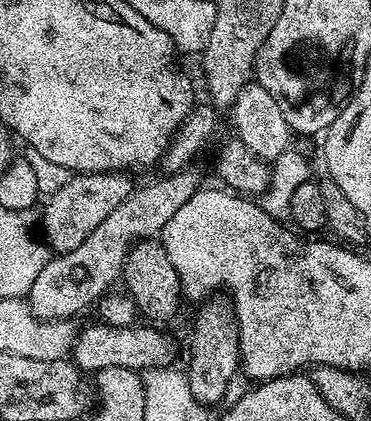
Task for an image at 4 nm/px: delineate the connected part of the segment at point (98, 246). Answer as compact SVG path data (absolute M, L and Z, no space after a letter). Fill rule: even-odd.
M187 168L177 172L170 172L165 175L159 182L154 182L151 186L146 186L143 190L135 189L131 192L124 204L120 204L115 210L105 218L102 223L92 231L92 236L88 236L88 240L84 240L84 244L80 244L77 248L72 248L72 252L50 256L47 264L40 271L40 276L32 283L32 288L28 295L28 301L32 312L44 322L61 322L63 320L73 319L73 314L78 314L81 310L86 310L95 305L111 289L110 286L114 281L116 283L122 277L122 266L125 264L125 258L129 254L137 242L142 239L153 239L155 236L161 235L162 229L168 224L168 220L172 220L173 214L184 204L188 204L188 200L192 200L192 196L203 185L202 178L194 171L194 168Z

